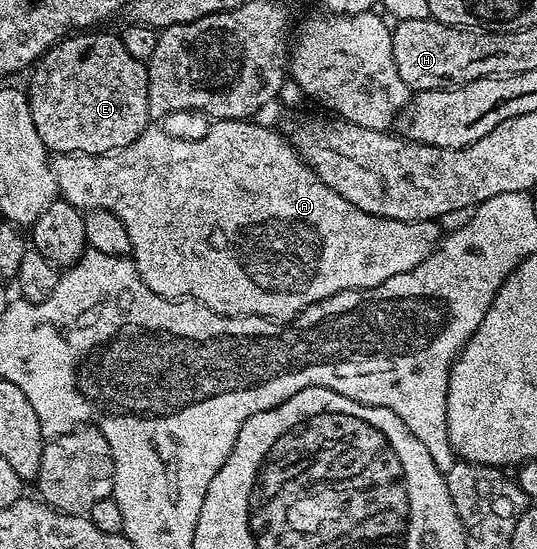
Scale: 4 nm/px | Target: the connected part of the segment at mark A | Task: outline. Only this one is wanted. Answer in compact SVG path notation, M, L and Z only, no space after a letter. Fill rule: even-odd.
M253 119L248 120L216 120L209 126L210 129L203 134L199 140L181 140L178 136L169 136L162 128L147 127L145 132L140 134L140 138L136 138L136 142L132 142L127 148L121 148L115 152L105 152L103 156L89 156L88 154L58 154L53 157L52 163L54 173L56 174L56 182L58 183L58 195L61 199L66 200L72 206L81 208L86 212L94 212L98 208L100 210L108 210L112 214L116 214L116 218L120 218L120 222L124 222L124 226L128 230L128 238L132 238L132 246L134 247L132 259L134 265L138 267L138 273L142 276L144 286L148 286L148 290L152 290L156 294L160 294L169 300L194 300L198 304L208 306L208 310L212 310L221 316L268 316L271 320L279 322L293 321L295 316L299 316L308 306L312 306L316 302L320 302L324 298L328 298L337 292L343 292L349 288L375 288L380 286L380 282L388 282L388 278L392 278L396 274L404 274L408 270L412 270L416 266L420 266L420 262L424 262L424 258L428 258L439 247L440 241L443 239L444 232L441 232L439 221L436 220L413 220L412 222L400 222L392 218L379 218L368 214L364 210L360 210L356 206L352 206L352 202L348 202L344 198L340 198L340 194L336 194L336 190L332 190L328 186L324 186L324 182L320 182L320 178L316 175L306 163L303 162L301 156L294 151L290 141L282 135L281 131L265 128L262 124L254 124Z

